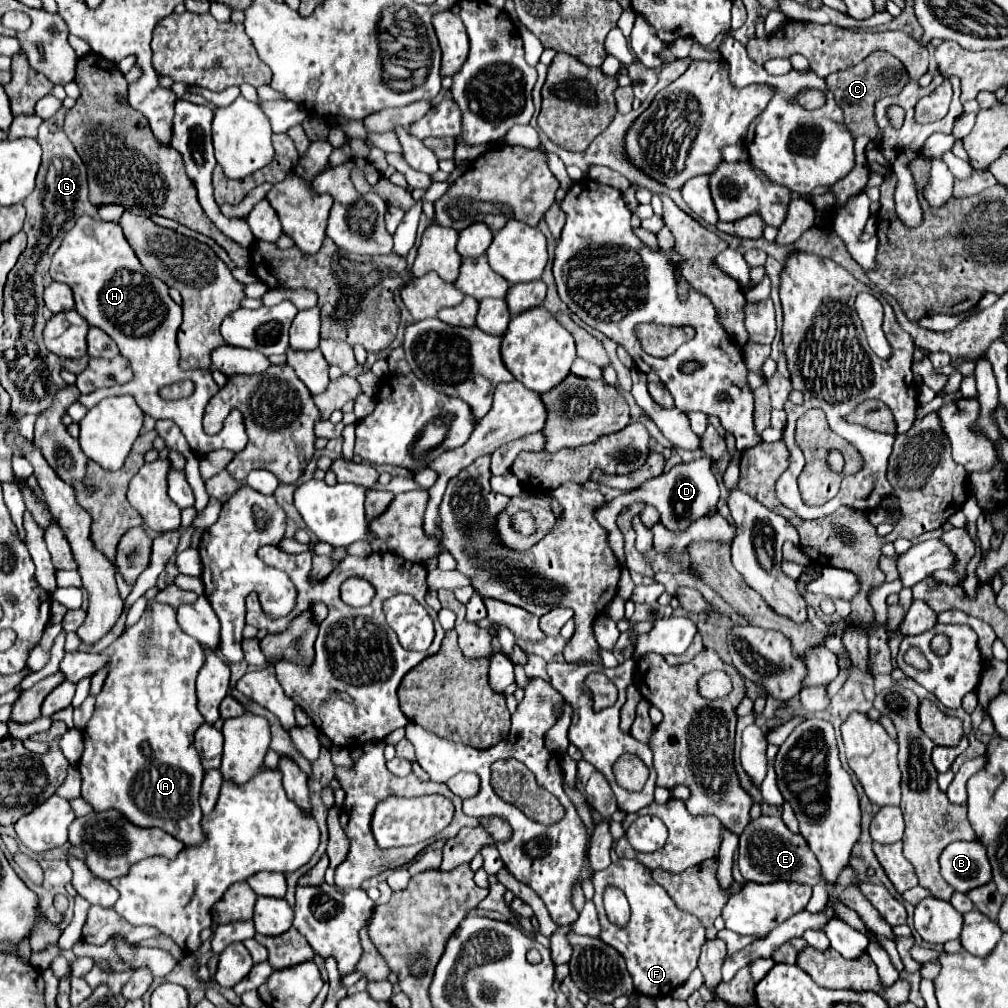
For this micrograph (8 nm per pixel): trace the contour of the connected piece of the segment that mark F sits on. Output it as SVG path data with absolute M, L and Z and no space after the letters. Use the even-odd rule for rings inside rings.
M619 860L605 870L593 874L595 896L593 902L597 906L601 934L599 938L613 946L627 962L627 970L633 978L635 992L655 998L667 996L677 986L685 984L691 972L697 968L699 948L705 942L705 930L699 920L687 912L681 912L673 898L651 878L651 870L633 860ZM607 886L615 886L625 892L631 906L631 920L627 926L613 926L603 910L603 892Z

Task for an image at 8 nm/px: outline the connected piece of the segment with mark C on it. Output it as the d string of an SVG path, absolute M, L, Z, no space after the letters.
M883 50L871 52L857 66L847 68L847 70L839 70L839 72L833 72L833 74L829 74L825 78L829 90L835 94L835 102L845 112L845 126L849 128L849 132L853 134L853 138L867 136L871 142L879 134L877 124L873 122L873 106L875 106L875 102L879 98L883 98L883 96L899 94L901 88L907 84L907 80L909 80L909 74L907 74L905 66L901 66L901 62L893 54L883 52Z

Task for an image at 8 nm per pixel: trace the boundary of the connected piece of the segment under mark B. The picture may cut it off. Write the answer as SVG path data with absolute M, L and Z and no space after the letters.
M951 842L939 856L941 876L957 892L969 892L991 880L991 866L981 842Z

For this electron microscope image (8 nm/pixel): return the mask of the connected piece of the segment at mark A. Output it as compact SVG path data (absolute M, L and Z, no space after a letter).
M153 604L153 612L145 612L135 626L125 630L103 652L65 652L60 671L65 674L65 680L77 684L79 680L94 675L103 664L109 664L109 674L101 694L97 696L95 712L85 730L81 730L85 734L85 750L77 764L83 778L81 796L95 812L117 808L137 826L157 826L173 834L183 844L203 842L199 824L203 816L199 808L203 766L197 758L197 750L193 748L193 734L201 724L205 724L195 698L195 678L205 664L201 644L177 626L171 606Z

